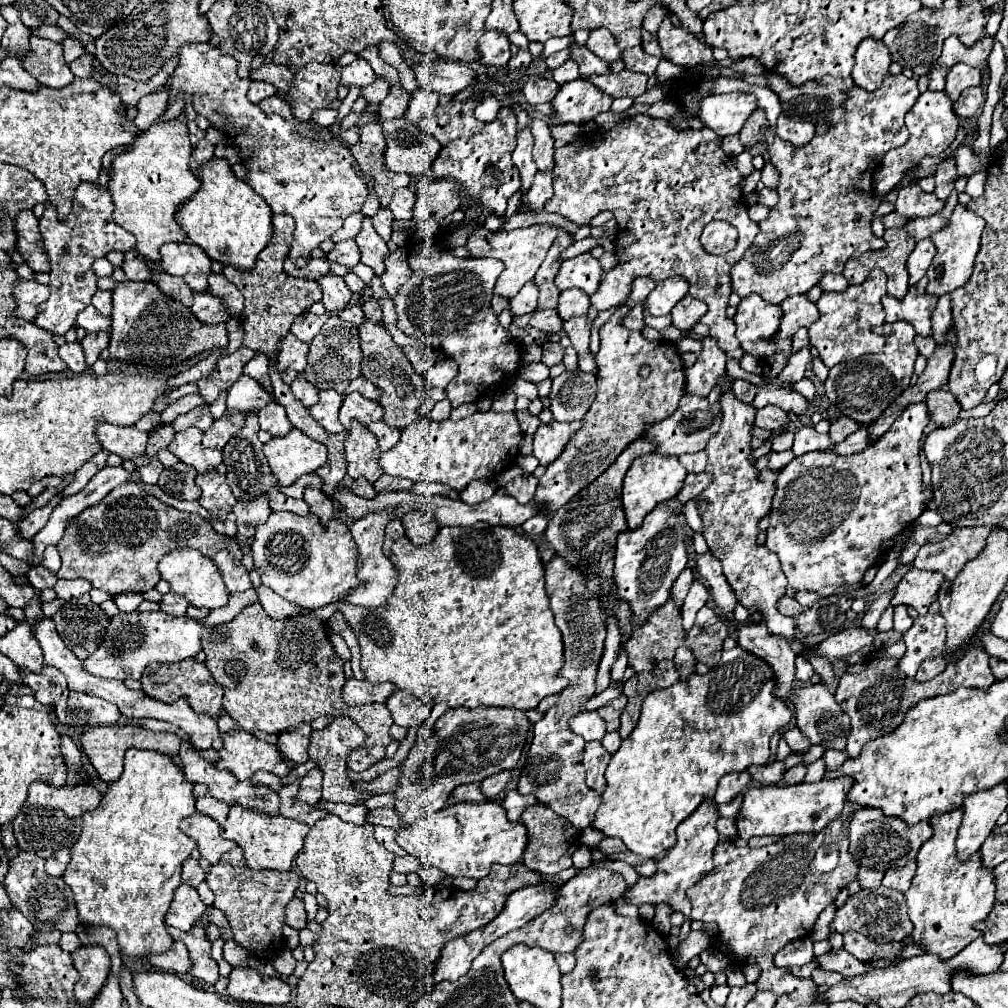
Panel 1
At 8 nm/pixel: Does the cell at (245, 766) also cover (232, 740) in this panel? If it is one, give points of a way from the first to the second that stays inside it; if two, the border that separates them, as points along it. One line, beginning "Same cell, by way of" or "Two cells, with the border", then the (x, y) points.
Same cell, by way of (242, 753)

